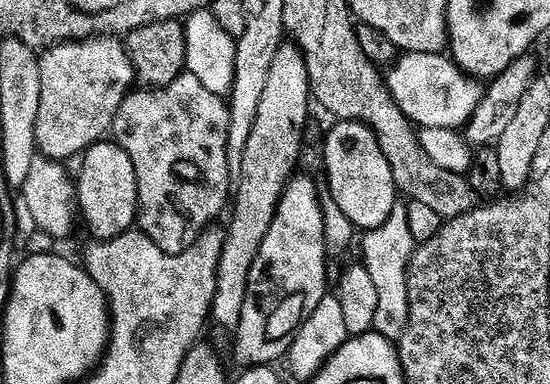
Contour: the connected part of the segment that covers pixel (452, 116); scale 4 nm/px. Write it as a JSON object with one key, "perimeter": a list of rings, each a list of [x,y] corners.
{"perimeter":[[[404,53],[390,72],[386,84],[392,98],[412,124],[420,129],[442,127],[463,130],[472,120],[486,92],[485,86],[476,77],[465,72],[444,53]]]}

